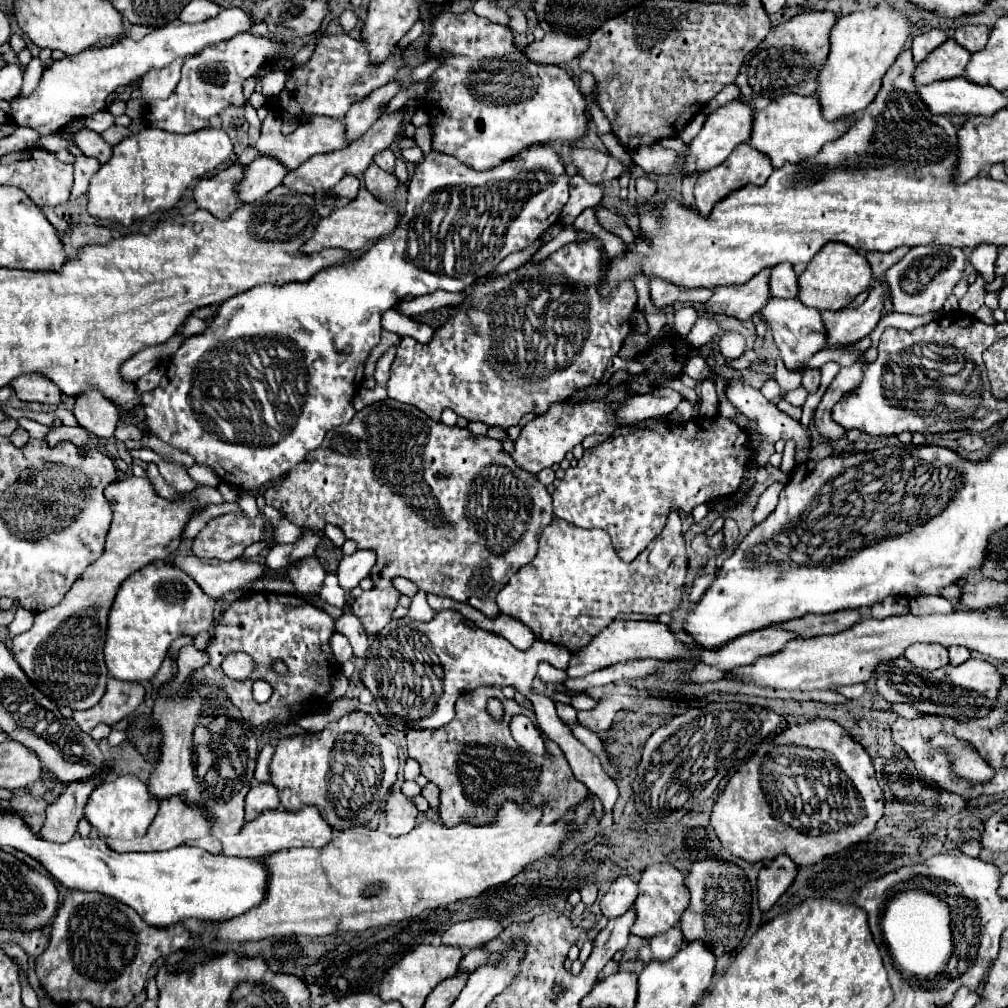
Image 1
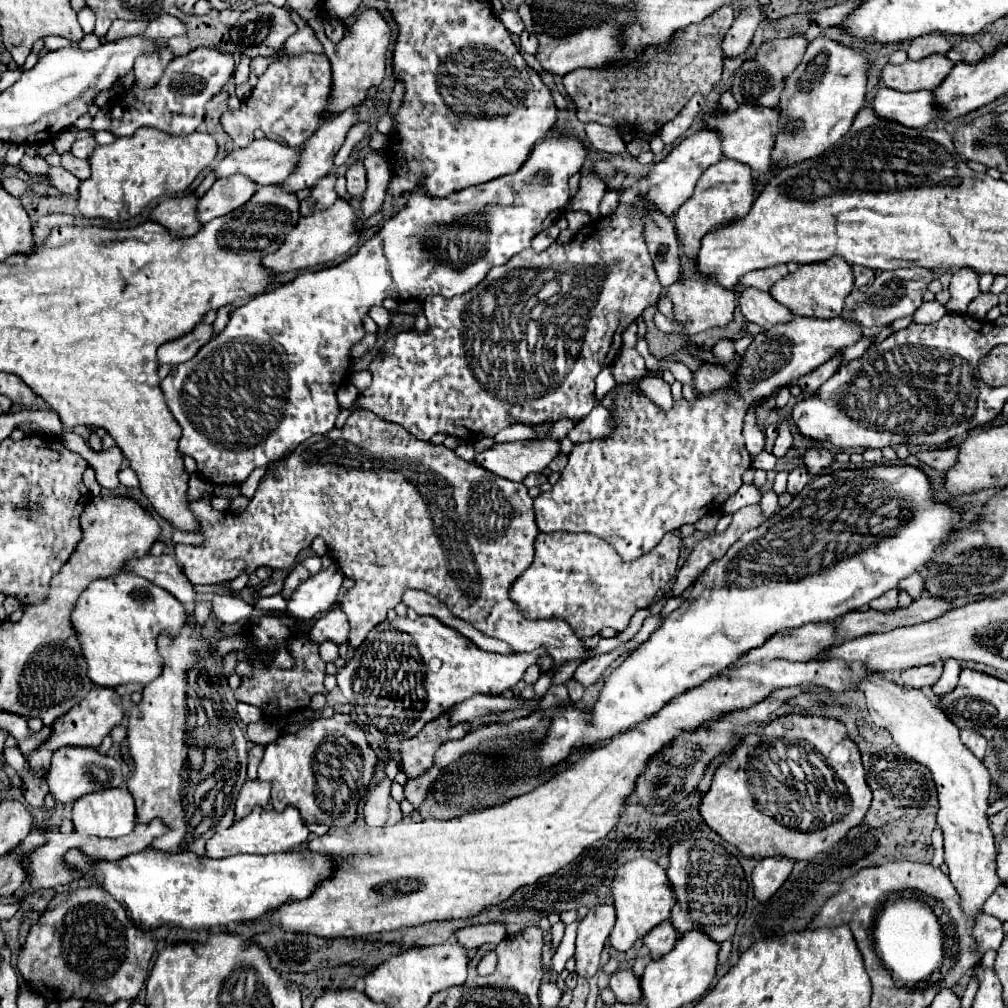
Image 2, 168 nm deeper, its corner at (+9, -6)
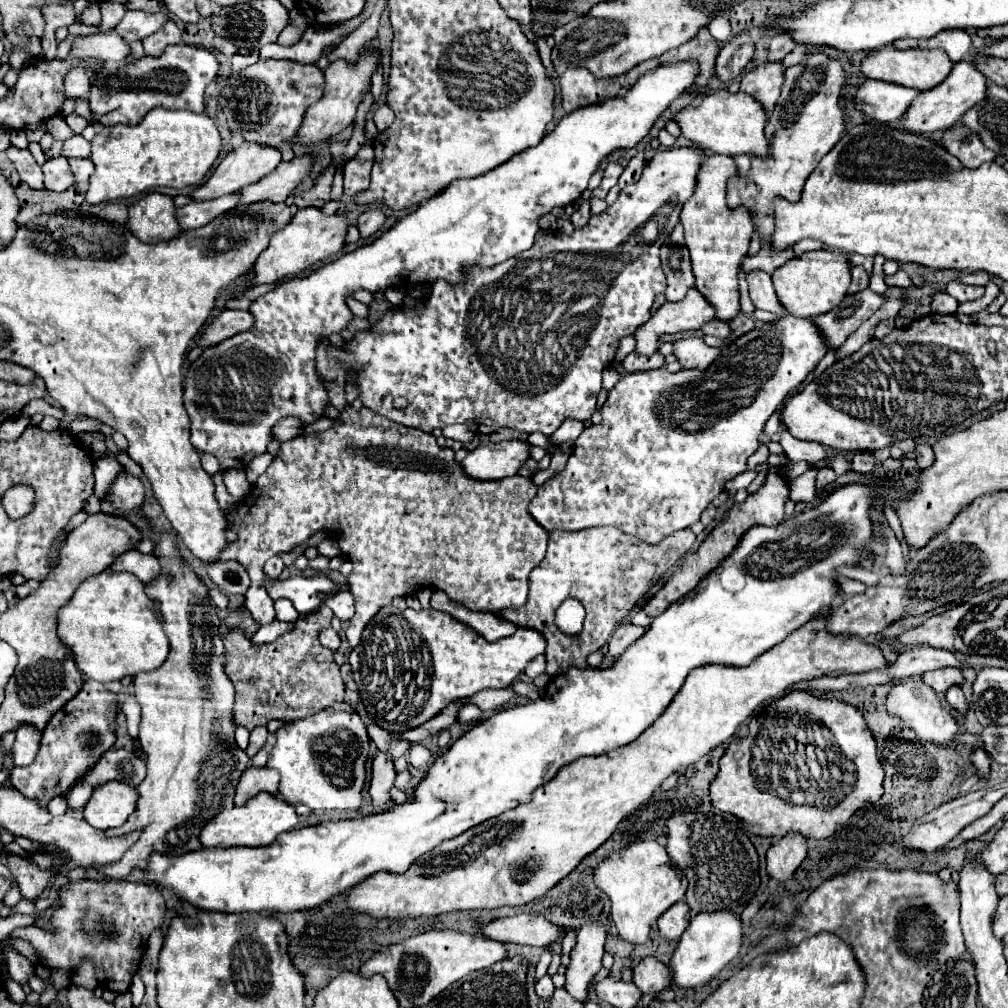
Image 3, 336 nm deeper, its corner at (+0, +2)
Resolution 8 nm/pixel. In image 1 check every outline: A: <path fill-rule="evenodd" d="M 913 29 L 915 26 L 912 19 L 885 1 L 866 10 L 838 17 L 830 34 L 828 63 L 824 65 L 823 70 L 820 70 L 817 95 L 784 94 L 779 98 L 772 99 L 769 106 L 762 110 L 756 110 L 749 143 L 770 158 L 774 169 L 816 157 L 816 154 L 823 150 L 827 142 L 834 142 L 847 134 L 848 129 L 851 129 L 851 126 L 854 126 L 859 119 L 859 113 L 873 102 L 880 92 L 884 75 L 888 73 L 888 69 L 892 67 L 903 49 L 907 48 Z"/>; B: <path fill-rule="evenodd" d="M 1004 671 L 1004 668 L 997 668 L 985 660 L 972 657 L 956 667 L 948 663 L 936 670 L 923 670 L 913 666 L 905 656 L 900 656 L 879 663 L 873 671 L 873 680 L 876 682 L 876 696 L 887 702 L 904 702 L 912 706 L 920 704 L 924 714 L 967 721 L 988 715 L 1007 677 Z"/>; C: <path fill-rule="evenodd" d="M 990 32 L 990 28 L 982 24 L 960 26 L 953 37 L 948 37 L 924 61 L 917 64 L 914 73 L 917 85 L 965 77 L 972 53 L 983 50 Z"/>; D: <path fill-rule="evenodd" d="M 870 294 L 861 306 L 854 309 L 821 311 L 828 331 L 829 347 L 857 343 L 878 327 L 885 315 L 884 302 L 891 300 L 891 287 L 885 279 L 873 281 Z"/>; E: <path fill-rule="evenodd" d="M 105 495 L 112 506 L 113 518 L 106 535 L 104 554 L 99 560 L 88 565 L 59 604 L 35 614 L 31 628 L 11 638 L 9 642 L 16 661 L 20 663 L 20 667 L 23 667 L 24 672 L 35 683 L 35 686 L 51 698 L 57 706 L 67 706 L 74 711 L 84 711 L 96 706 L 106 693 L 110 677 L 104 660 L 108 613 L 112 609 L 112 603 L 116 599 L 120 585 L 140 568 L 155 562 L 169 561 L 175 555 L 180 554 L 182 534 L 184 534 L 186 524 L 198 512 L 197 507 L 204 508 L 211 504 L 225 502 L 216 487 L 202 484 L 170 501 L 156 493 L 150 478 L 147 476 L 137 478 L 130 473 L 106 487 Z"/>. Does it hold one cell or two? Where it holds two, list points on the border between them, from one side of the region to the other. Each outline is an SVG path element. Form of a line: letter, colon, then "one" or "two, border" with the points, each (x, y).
A: two, border (817, 95), (822, 114), (828, 120), (853, 114), (857, 116)
B: one
C: two, border (953, 36), (958, 43), (971, 53)
D: one
E: one

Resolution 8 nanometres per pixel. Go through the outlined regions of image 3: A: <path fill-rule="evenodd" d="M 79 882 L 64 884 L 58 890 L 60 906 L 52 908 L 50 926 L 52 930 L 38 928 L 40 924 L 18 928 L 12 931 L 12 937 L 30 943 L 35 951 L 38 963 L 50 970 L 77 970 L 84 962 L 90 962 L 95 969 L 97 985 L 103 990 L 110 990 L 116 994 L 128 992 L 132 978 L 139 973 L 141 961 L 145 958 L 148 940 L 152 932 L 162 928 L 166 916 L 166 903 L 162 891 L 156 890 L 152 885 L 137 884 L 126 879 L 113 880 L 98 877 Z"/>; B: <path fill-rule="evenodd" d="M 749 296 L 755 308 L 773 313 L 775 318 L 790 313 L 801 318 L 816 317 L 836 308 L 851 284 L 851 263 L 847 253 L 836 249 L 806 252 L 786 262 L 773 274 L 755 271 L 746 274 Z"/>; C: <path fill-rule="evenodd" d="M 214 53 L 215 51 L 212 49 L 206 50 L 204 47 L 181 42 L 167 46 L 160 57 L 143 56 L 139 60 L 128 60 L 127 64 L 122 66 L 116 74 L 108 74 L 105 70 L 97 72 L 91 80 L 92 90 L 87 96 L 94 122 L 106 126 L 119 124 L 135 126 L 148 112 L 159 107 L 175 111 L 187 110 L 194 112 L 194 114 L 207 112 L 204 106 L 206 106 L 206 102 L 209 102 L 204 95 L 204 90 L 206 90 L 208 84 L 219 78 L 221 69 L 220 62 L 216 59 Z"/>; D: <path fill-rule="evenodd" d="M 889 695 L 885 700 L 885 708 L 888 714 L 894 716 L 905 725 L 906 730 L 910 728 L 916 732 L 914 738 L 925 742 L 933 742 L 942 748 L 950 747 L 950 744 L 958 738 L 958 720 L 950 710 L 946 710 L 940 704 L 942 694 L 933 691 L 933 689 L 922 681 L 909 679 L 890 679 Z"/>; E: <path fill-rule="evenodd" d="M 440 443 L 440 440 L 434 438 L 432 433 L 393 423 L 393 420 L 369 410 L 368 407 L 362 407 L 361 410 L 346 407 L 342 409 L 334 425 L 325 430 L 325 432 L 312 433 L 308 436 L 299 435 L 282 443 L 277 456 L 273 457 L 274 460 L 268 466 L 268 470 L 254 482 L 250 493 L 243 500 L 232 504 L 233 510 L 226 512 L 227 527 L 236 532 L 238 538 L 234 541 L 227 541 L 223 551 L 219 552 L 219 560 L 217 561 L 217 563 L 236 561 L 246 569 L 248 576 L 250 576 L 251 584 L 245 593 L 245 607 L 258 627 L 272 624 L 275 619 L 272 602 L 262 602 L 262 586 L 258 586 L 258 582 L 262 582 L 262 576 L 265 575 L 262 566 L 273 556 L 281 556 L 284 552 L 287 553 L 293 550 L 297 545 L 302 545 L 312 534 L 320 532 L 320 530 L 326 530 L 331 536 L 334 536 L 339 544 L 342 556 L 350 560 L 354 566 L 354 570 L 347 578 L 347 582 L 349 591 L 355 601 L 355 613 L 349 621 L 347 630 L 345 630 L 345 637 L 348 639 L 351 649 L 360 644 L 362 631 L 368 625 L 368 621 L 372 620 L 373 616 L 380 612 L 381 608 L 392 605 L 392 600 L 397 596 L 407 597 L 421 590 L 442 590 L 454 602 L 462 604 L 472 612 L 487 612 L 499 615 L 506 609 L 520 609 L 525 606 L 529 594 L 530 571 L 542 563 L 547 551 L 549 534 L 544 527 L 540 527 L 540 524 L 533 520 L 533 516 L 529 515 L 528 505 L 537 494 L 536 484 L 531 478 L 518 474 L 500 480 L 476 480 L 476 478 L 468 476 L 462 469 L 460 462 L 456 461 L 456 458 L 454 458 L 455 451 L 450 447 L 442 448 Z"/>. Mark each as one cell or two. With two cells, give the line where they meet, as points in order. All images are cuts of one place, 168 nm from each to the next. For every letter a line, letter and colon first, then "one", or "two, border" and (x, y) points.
A: one
B: two, border (771, 275), (775, 293), (787, 312)
C: one
D: one
E: one

